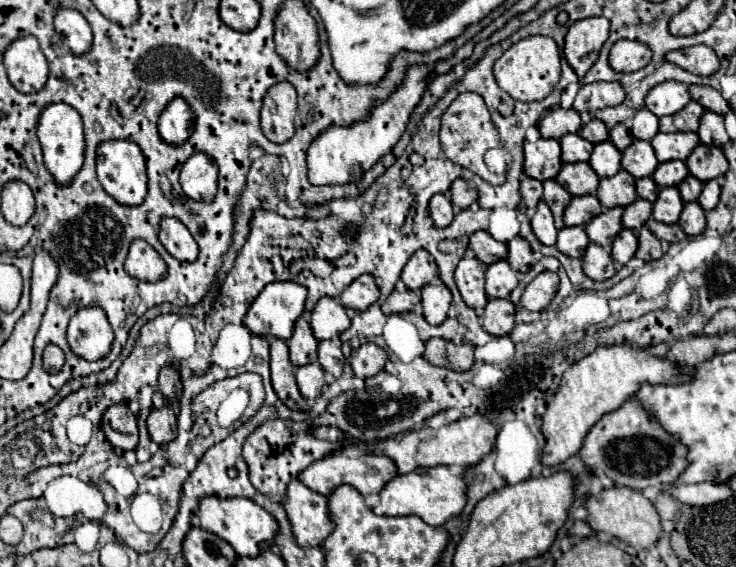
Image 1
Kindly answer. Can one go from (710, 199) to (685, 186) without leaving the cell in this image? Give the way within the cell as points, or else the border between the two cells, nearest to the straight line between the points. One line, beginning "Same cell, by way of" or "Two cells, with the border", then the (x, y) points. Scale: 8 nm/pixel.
Two cells, with the border (698, 201), (698, 197), (701, 195), (704, 183)

